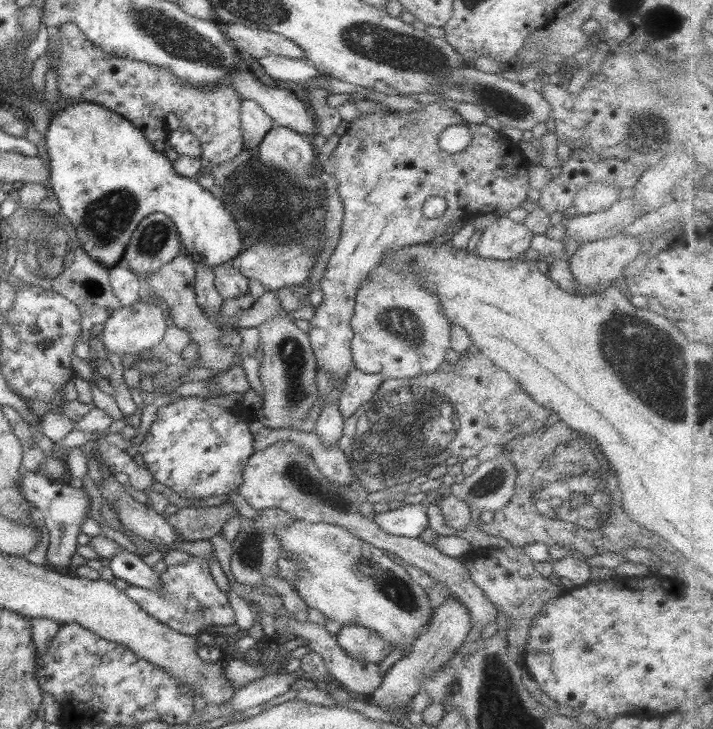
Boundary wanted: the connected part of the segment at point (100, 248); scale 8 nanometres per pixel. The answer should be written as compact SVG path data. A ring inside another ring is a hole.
M77 101L60 111L53 110L44 138L49 156L49 182L60 213L73 225L75 237L81 241L85 255L107 267L107 270L122 262L131 233L144 216L153 212L170 218L175 225L182 250L189 253L193 263L203 263L209 269L230 262L246 246L246 239L239 234L231 212L215 198L213 192L203 189L193 178L177 175L164 152L153 150L137 127L108 108Z

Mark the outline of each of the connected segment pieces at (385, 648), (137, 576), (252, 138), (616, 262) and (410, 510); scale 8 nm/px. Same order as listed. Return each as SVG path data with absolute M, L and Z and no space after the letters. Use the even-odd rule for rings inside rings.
M340 626L335 632L337 645L355 660L379 663L392 650L389 643L381 642L379 635L365 627Z
M122 547L117 550L117 554L113 554L109 558L108 567L114 578L124 580L131 586L147 588L147 590L159 590L161 588L159 577L157 577L158 573L143 563L139 554L130 553Z
M240 100L239 128L242 132L242 147L253 152L259 146L267 131L274 126L269 115L253 100Z
M617 233L613 238L602 238L580 244L567 260L576 284L599 284L615 280L623 274L623 266L639 254L639 242L631 236Z
M420 497L397 509L374 514L372 520L383 532L407 538L419 537L428 525L426 506L421 505Z

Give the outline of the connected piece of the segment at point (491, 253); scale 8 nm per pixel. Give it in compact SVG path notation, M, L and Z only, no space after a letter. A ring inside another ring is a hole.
M497 216L485 229L475 245L477 256L487 260L521 260L534 233L524 223L514 222L505 216Z

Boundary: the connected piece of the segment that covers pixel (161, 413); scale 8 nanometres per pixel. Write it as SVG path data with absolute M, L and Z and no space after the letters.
M201 397L180 398L155 411L155 419L149 426L143 440L134 448L141 455L148 474L153 481L163 485L182 497L208 498L235 491L242 482L243 470L253 454L252 437L246 421L258 420L258 414L251 414L239 404L231 408L213 406Z

